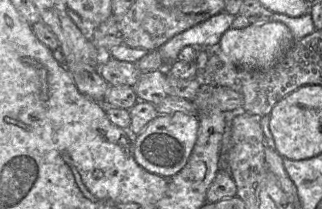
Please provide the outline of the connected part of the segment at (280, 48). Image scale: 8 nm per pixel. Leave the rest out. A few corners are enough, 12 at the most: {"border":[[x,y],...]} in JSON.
{"border":[[282,22],[229,28],[217,49],[239,68],[276,64],[295,41]]}

